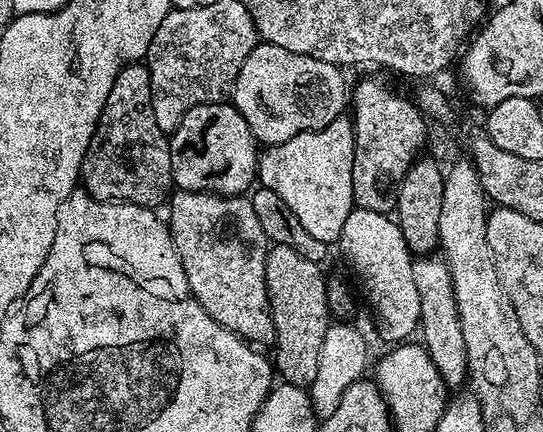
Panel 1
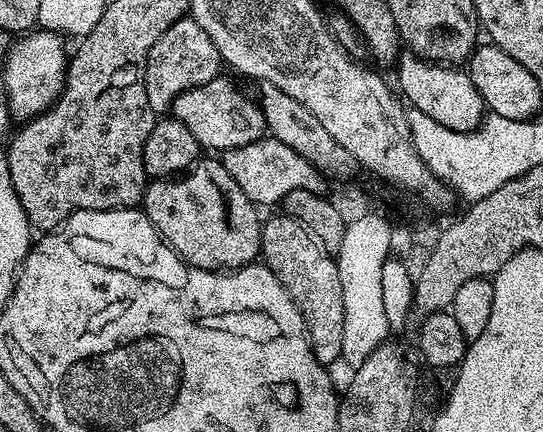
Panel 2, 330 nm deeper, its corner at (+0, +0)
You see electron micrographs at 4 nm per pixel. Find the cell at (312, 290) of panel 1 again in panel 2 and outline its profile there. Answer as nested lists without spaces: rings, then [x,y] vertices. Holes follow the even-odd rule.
[[[277,214],[263,221],[260,230],[260,256],[269,273],[276,277],[276,283],[281,284],[285,292],[290,294],[294,307],[300,312],[301,321],[308,331],[311,356],[318,358],[318,362],[325,366],[342,357],[342,326],[346,322],[346,310],[342,302],[342,278],[335,255],[324,249],[322,242],[318,242],[318,238],[314,238],[314,234],[310,234],[310,230],[302,226],[302,222],[294,222],[294,218]]]

